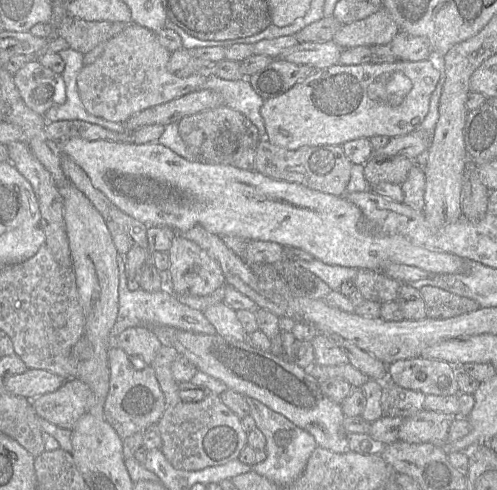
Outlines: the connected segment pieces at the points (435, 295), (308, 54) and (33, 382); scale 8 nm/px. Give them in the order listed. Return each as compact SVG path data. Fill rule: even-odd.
M423 286L420 294L426 305L427 317L444 320L476 311L479 303L435 286Z
M333 40L305 42L285 50L278 59L284 59L294 64L313 66L316 69L325 69L338 64L343 50Z
M28 368L24 373L3 378L6 390L33 400L59 389L67 379L50 371Z

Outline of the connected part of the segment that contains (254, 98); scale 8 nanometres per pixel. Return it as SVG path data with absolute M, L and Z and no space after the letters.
M210 76L202 89L211 89L222 94L226 106L241 112L257 127L260 141L267 140L264 119L260 114L265 100L255 92L248 79L230 81Z

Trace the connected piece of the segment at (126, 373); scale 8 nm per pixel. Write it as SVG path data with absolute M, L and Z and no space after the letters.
M112 344L108 350L108 364L110 370L109 391L104 411L107 422L121 439L138 432L144 432L151 426L156 426L166 405L165 396L154 368L151 365L146 365L142 369L136 369L125 351L115 344Z

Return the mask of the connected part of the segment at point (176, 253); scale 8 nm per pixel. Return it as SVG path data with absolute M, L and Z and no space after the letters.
M175 234L168 255L176 295L207 296L225 285L219 263L195 242Z

